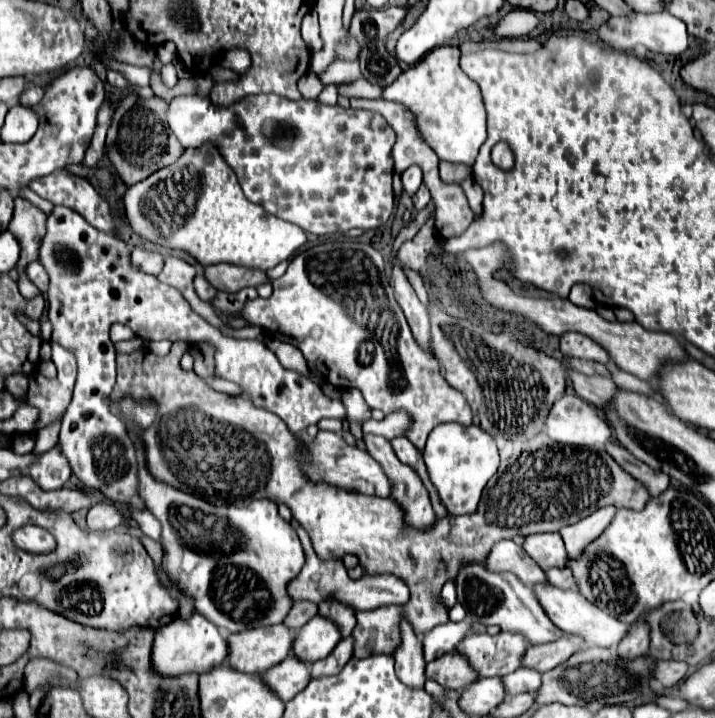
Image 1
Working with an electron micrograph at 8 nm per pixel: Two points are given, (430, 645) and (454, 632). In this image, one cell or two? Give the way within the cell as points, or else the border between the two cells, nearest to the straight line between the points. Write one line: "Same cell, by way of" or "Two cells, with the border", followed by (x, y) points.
Same cell, by way of (442, 635)

